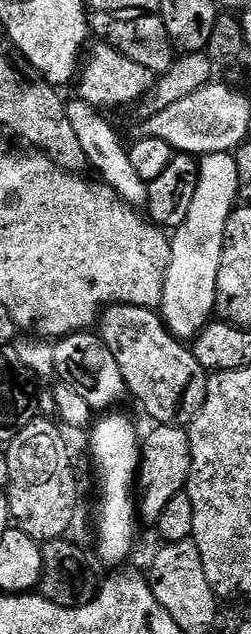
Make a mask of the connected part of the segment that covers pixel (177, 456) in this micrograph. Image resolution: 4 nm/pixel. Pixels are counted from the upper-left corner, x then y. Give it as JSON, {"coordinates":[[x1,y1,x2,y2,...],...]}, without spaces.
{"coordinates":[[156,425,141,442,139,473,135,479,137,518,140,523,154,527,161,512,165,512,173,496,184,493,191,475,191,436,182,426]]}

